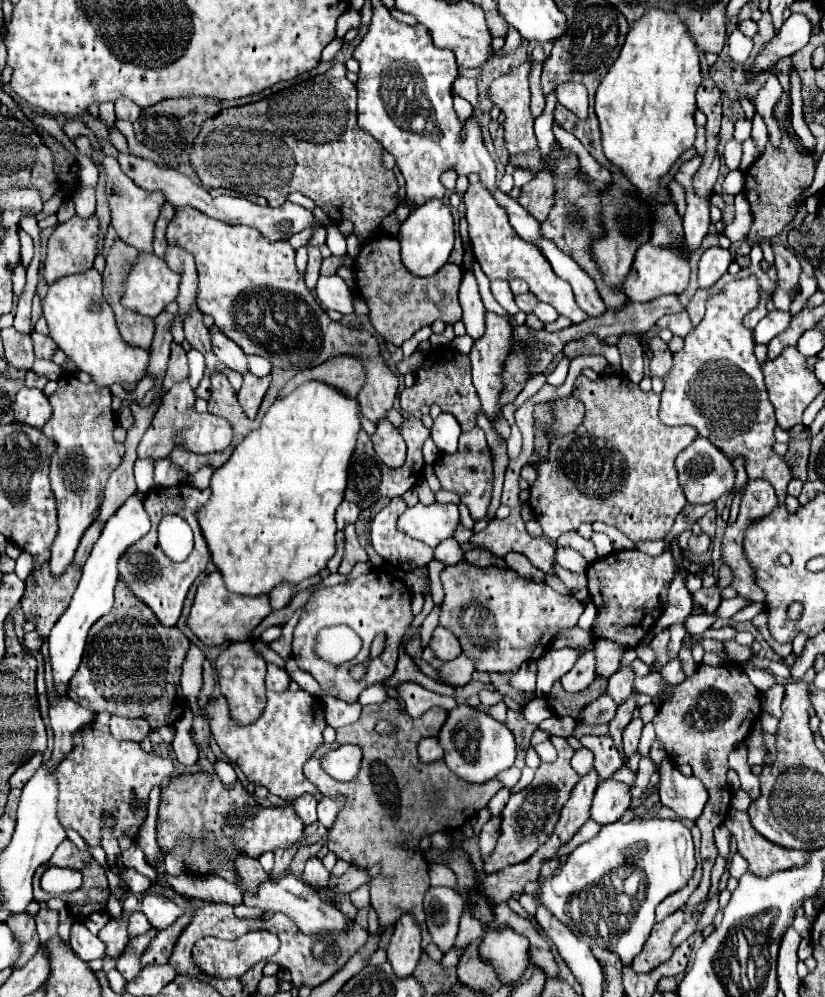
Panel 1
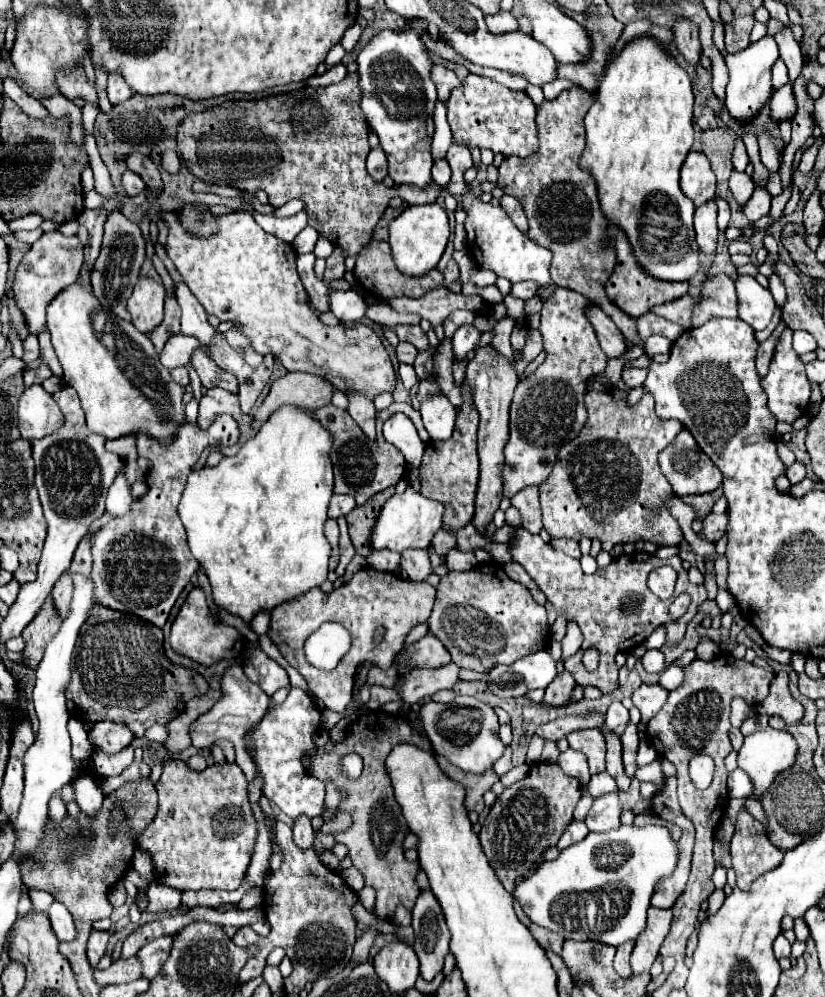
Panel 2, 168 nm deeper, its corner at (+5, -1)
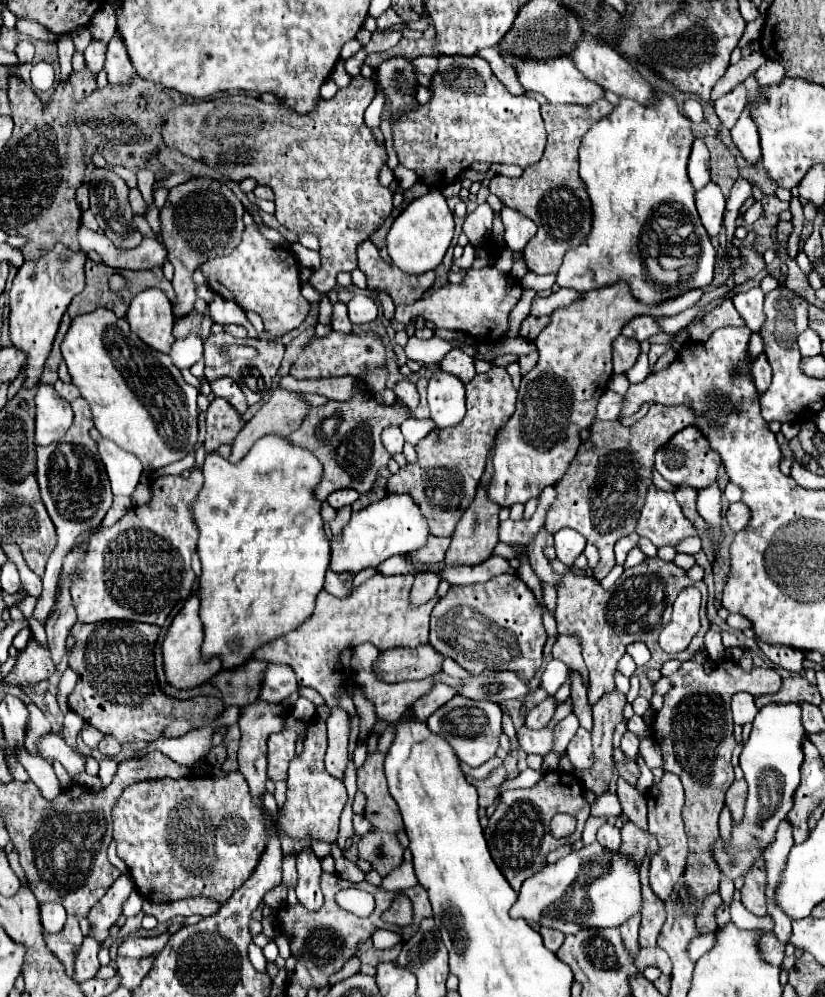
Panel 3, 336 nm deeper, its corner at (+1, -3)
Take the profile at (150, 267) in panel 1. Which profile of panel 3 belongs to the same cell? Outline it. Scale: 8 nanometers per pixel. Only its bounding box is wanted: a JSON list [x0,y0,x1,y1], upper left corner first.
[126,287,174,353]

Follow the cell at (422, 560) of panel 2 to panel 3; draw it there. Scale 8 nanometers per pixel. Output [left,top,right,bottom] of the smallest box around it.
[410,571,440,603]

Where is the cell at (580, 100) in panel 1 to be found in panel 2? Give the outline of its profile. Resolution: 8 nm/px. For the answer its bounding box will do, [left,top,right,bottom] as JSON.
[496,87,644,345]

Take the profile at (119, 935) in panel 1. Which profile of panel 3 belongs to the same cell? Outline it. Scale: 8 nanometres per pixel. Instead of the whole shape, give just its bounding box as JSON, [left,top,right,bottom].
[76,937,100,981]

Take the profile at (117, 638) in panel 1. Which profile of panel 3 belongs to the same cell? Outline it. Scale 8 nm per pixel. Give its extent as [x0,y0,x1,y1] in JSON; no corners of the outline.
[68,621,224,744]

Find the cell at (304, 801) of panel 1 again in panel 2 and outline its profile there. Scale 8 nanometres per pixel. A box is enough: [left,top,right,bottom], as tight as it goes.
[294,815,314,849]

